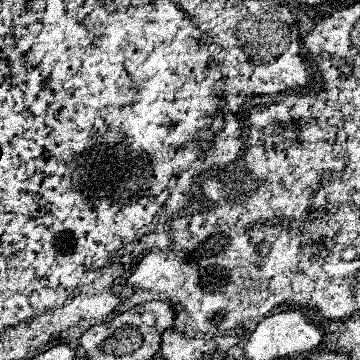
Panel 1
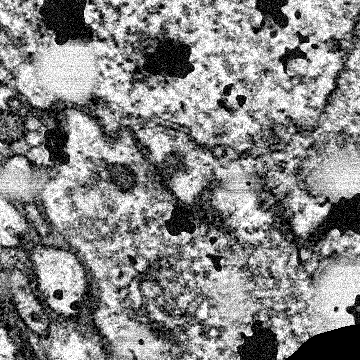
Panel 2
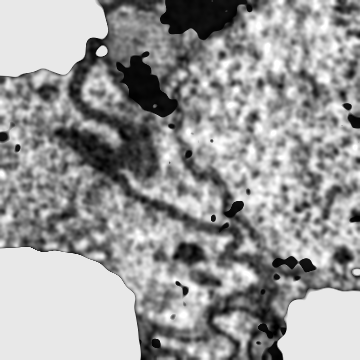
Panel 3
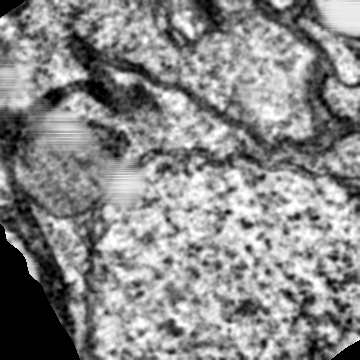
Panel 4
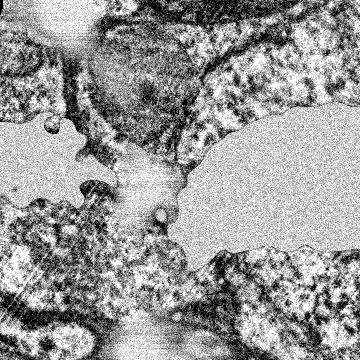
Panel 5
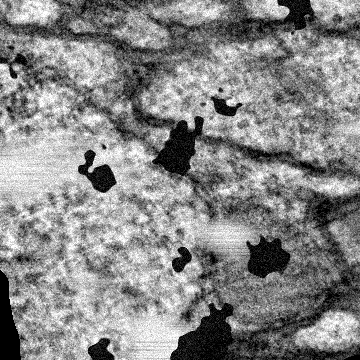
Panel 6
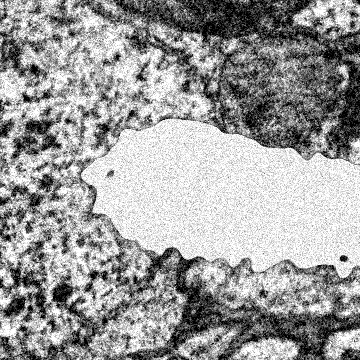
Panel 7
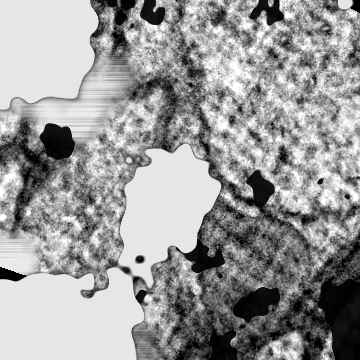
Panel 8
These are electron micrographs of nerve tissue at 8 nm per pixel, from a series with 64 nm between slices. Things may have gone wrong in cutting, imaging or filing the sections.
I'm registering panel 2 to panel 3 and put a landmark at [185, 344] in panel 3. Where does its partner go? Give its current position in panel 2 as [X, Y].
[36, 208]

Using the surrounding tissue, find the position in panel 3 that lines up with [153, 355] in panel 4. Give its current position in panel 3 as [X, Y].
[341, 24]

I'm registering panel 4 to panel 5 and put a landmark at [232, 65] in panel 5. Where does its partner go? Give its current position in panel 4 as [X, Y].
[100, 250]

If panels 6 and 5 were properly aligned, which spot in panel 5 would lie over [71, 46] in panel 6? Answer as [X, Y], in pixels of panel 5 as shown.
[268, 347]

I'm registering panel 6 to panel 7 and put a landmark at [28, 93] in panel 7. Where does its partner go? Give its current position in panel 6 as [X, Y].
[25, 316]

